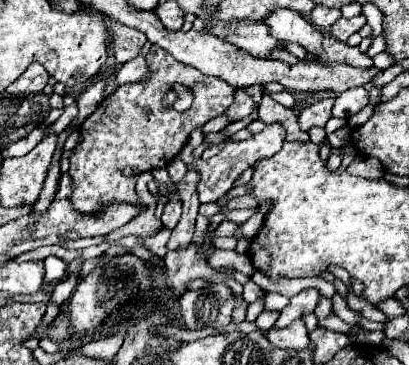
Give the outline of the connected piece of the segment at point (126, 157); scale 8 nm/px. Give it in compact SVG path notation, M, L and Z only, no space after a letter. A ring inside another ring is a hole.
M151 46L147 54L149 74L141 82L123 84L113 94L109 94L99 108L79 126L81 144L71 150L69 156L69 176L71 176L71 202L73 208L91 214L99 206L113 200L139 204L135 182L145 170L165 168L183 150L189 134L201 128L207 120L221 116L233 102L235 88L225 80L215 76L199 74L197 68L177 62L169 52L159 46ZM173 84L185 84L193 90L193 104L185 112L177 112L163 106L163 96L173 88ZM121 166L135 166L133 176L125 176Z

